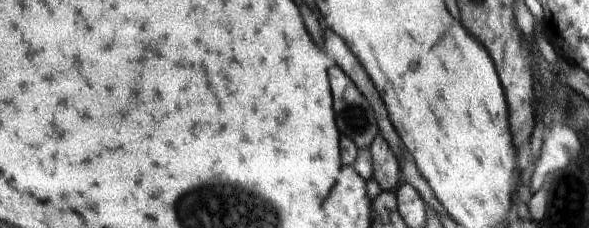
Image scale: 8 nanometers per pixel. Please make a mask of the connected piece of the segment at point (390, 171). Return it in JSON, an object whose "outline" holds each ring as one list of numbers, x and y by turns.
{"outline":[[377,133,375,140,368,148,373,163,373,179,379,184,381,190,395,190,401,185,403,175,397,164,397,156,387,144,387,140]]}

